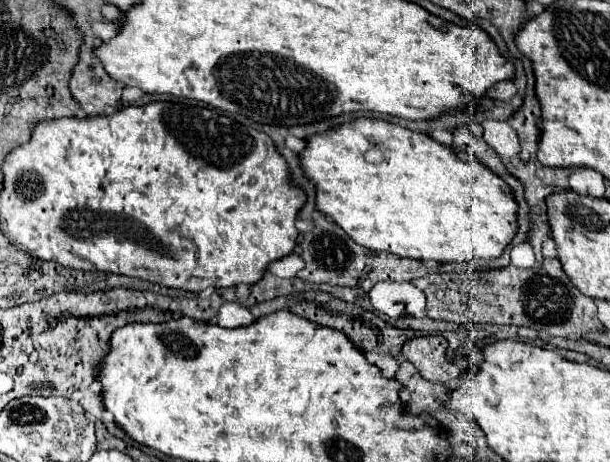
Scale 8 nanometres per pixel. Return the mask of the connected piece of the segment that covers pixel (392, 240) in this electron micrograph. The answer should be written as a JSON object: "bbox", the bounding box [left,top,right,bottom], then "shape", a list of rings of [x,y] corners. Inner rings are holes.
{"bbox":[300,118,518,262],"shape":[[[358,118],[324,134],[308,138],[300,162],[316,184],[316,210],[330,216],[354,242],[402,258],[436,262],[470,262],[498,258],[518,230],[518,204],[512,188],[480,160],[462,160],[456,152],[428,134],[384,120]]]}

